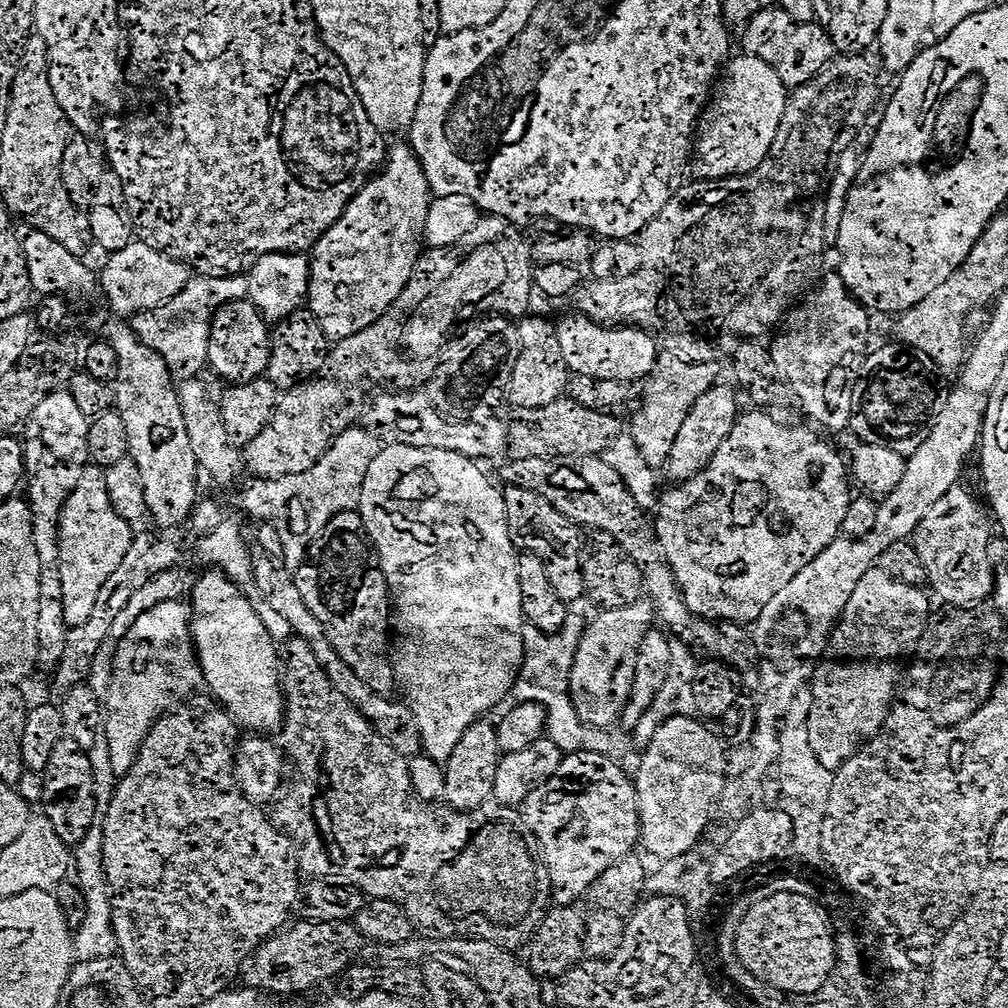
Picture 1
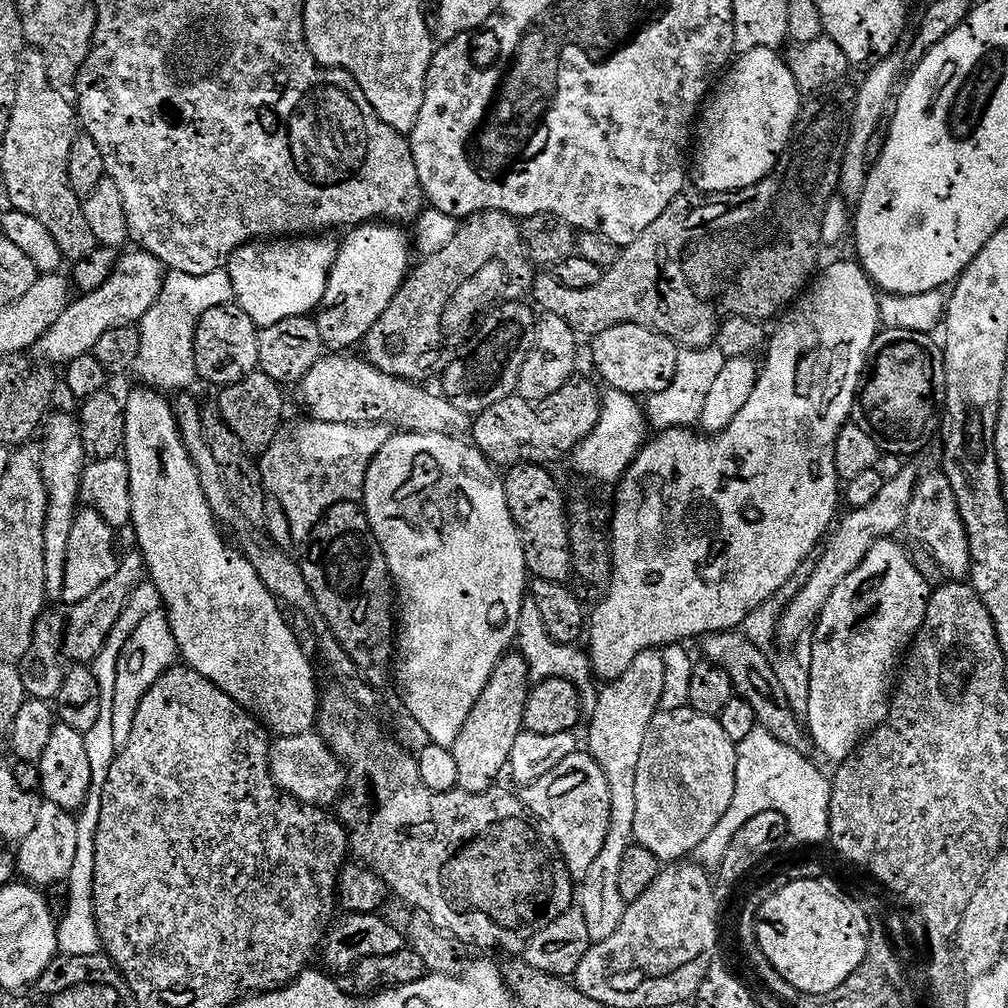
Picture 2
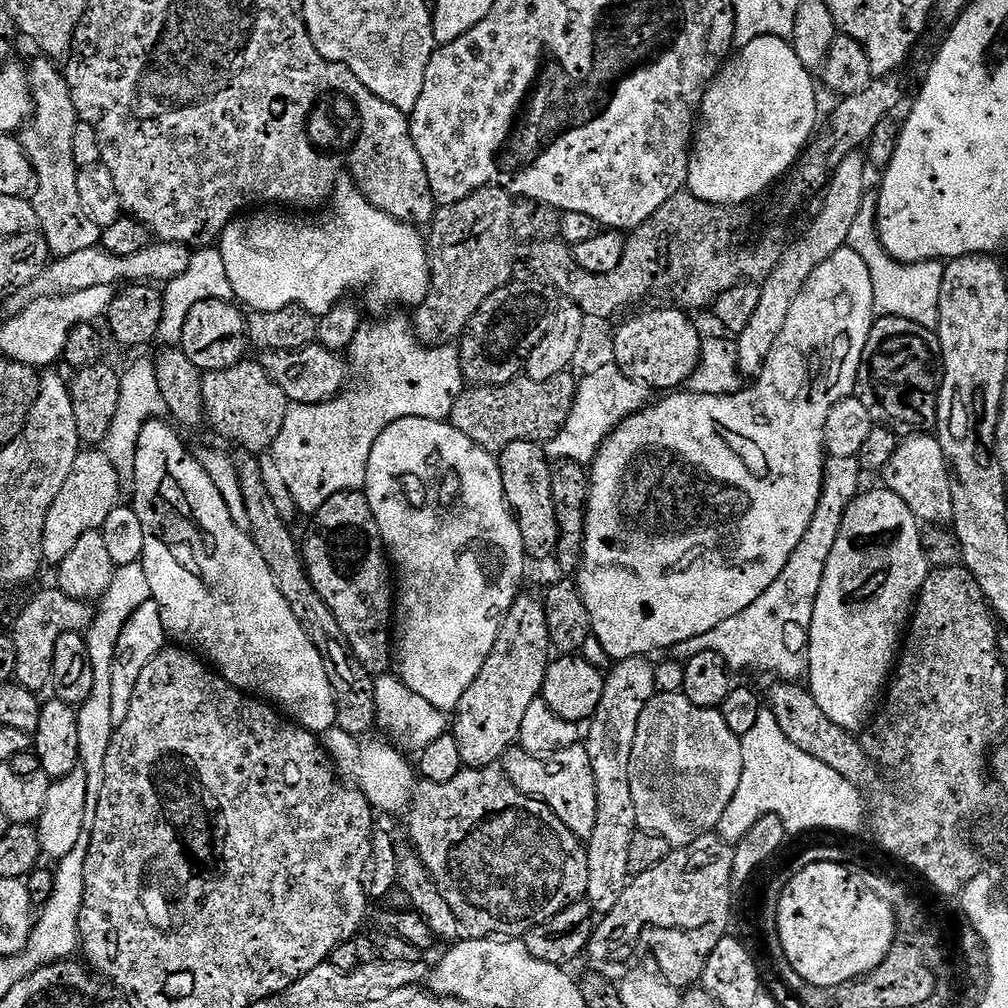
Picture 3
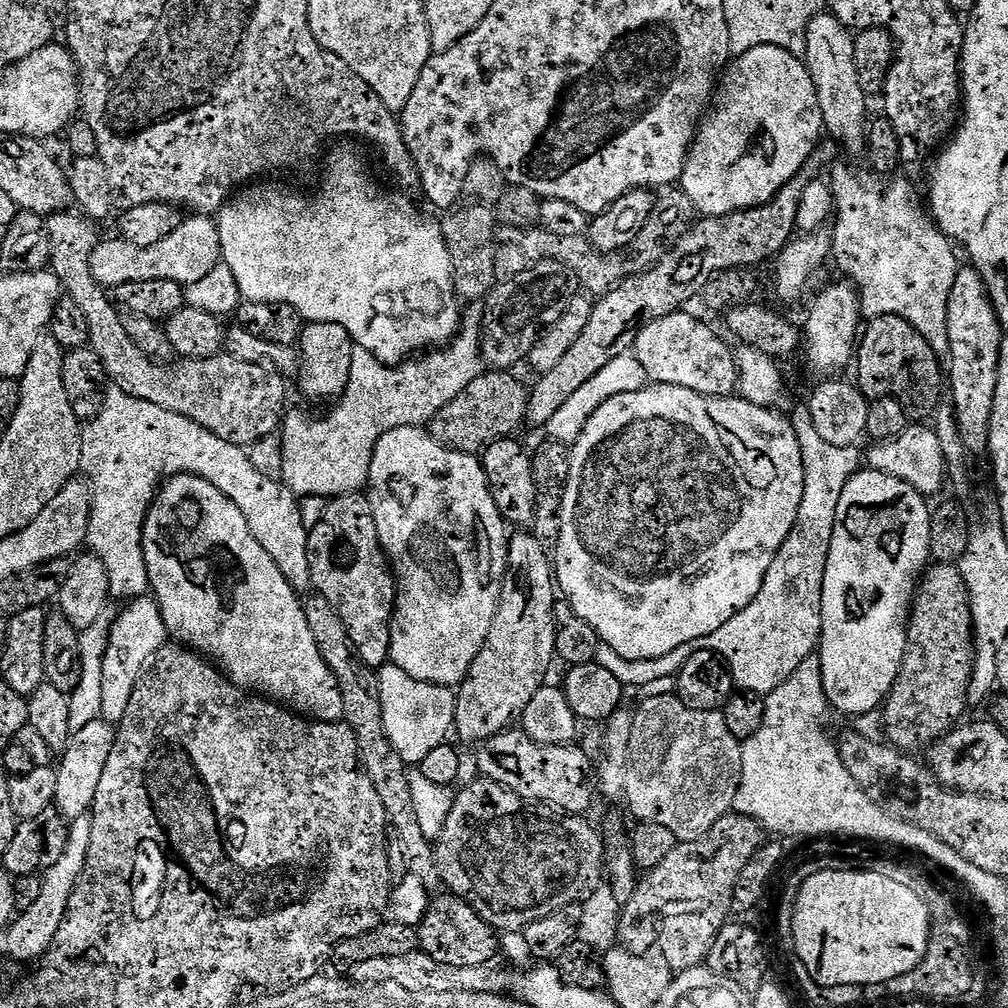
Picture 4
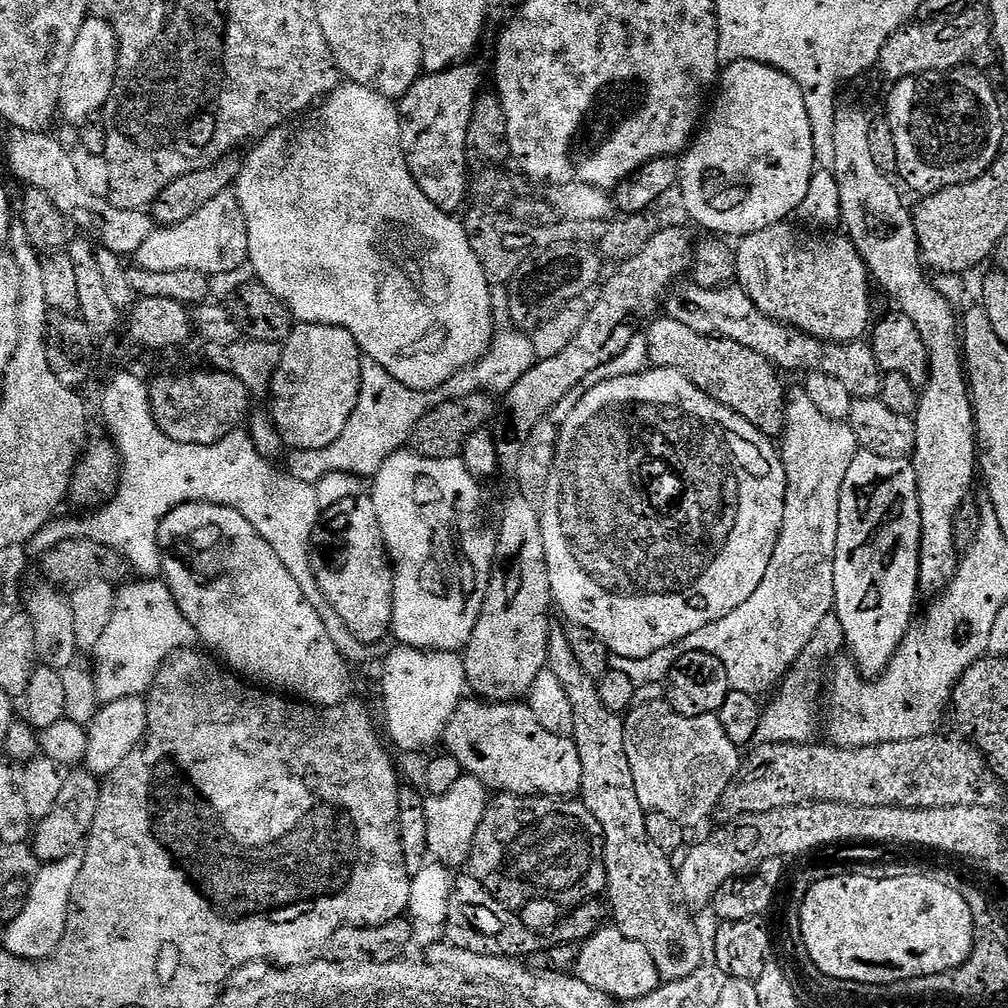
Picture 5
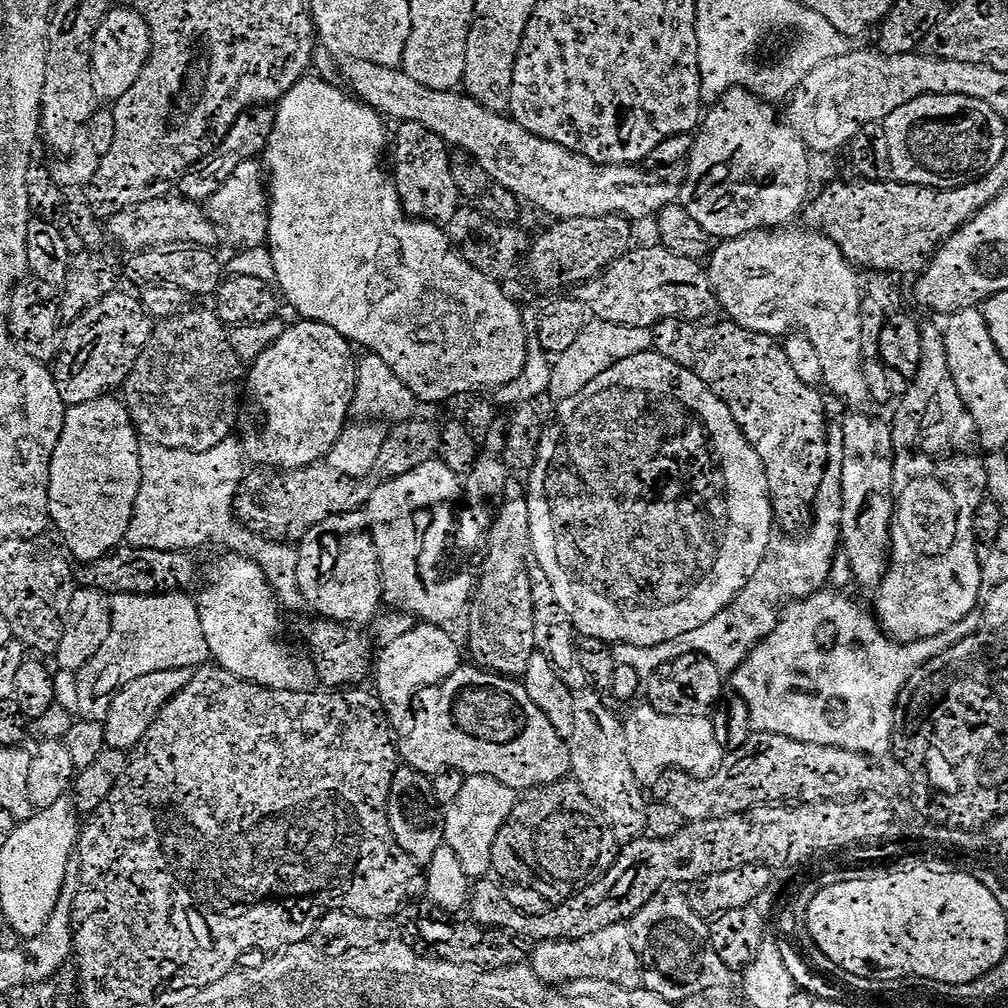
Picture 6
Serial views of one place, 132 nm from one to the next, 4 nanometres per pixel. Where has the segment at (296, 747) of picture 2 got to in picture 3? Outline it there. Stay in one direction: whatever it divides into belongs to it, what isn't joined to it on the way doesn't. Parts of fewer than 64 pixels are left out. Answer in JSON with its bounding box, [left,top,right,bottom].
[322,727,418,813]

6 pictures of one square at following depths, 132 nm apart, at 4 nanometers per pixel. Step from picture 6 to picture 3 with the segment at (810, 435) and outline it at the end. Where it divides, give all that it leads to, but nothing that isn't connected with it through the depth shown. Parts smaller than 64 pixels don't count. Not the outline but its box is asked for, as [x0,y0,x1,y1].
[613,308,703,392]

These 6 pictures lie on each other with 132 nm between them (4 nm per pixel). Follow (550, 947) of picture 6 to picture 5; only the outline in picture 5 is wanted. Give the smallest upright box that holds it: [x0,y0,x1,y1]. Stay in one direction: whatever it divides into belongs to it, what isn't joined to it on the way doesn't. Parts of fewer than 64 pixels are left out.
[574,926,662,1002]

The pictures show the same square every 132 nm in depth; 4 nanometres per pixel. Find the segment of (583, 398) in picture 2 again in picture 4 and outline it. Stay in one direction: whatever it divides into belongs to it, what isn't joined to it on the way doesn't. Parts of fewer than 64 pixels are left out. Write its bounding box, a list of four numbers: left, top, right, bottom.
[430,370,529,454]

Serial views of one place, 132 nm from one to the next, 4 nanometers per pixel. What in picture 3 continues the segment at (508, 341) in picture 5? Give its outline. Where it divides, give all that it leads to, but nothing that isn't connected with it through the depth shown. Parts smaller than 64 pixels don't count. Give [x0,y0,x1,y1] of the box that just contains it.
[270,315,466,514]

